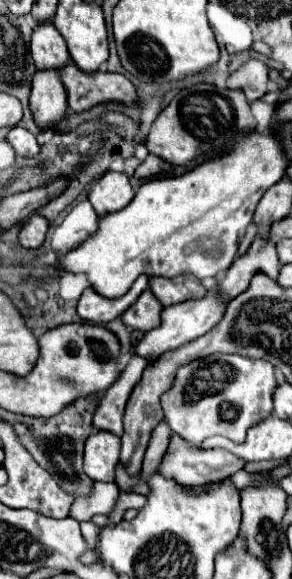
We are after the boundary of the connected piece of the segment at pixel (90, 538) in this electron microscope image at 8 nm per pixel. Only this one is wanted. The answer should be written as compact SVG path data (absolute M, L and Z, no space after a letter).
M82 522L80 528L82 528L84 540L88 542L88 546L92 546L92 544L96 542L96 536L98 536L98 530L100 530L100 528L98 528L96 524L92 524L92 522Z

